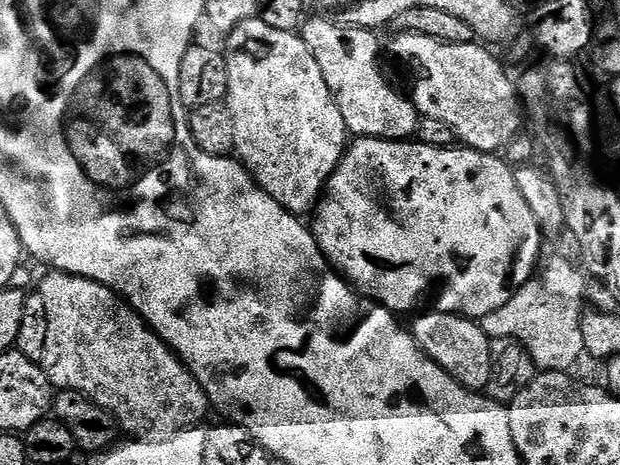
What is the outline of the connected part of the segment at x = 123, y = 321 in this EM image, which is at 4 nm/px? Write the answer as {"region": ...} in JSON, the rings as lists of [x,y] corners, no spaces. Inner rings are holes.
{"region":[[[51,270],[46,274],[48,276],[40,284],[37,284],[37,290],[41,294],[41,298],[45,298],[45,310],[49,322],[49,334],[45,338],[45,354],[43,355],[42,365],[45,374],[56,389],[80,392],[81,395],[89,397],[97,406],[101,406],[106,412],[110,412],[115,417],[116,424],[126,435],[128,432],[128,437],[137,440],[168,440],[187,428],[194,428],[204,423],[203,419],[206,418],[207,412],[209,413],[209,401],[206,394],[203,393],[203,385],[195,381],[193,374],[183,365],[182,360],[175,355],[174,350],[152,328],[147,327],[147,323],[140,318],[139,313],[119,293],[114,292],[112,288],[106,288],[101,282],[74,276],[68,272]]]}

